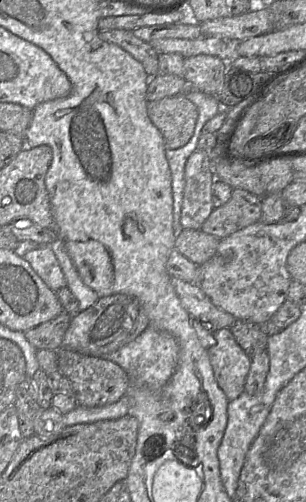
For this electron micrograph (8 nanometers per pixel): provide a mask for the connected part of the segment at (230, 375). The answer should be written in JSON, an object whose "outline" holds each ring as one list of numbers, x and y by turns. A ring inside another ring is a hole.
{"outline":[[229,328,215,330,216,343,208,349,219,387,231,402,245,391,251,357,237,343]]}

